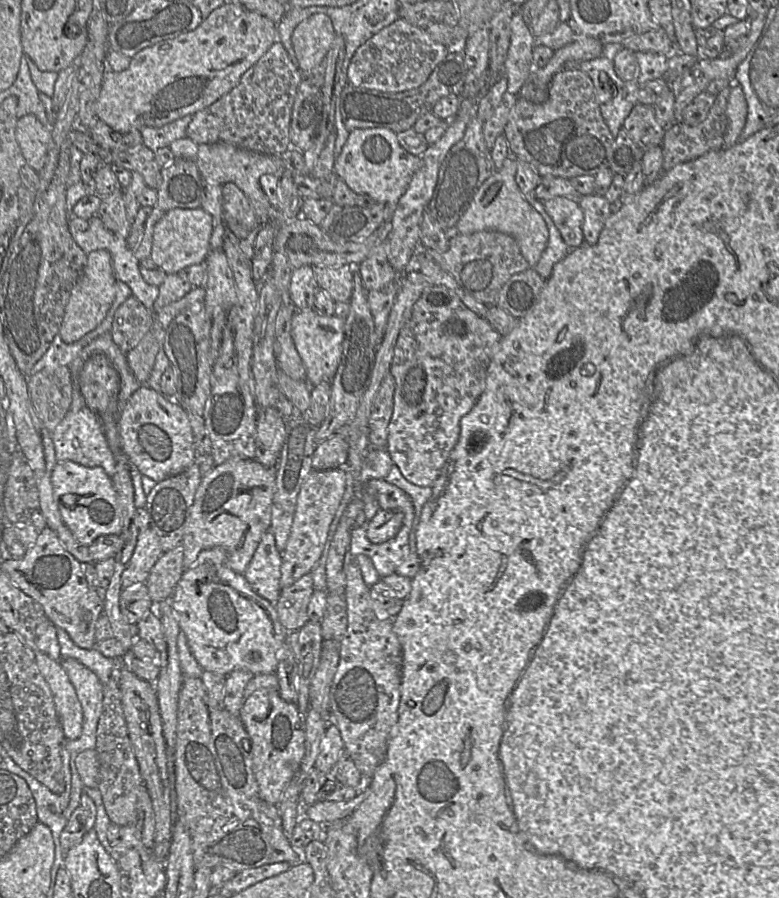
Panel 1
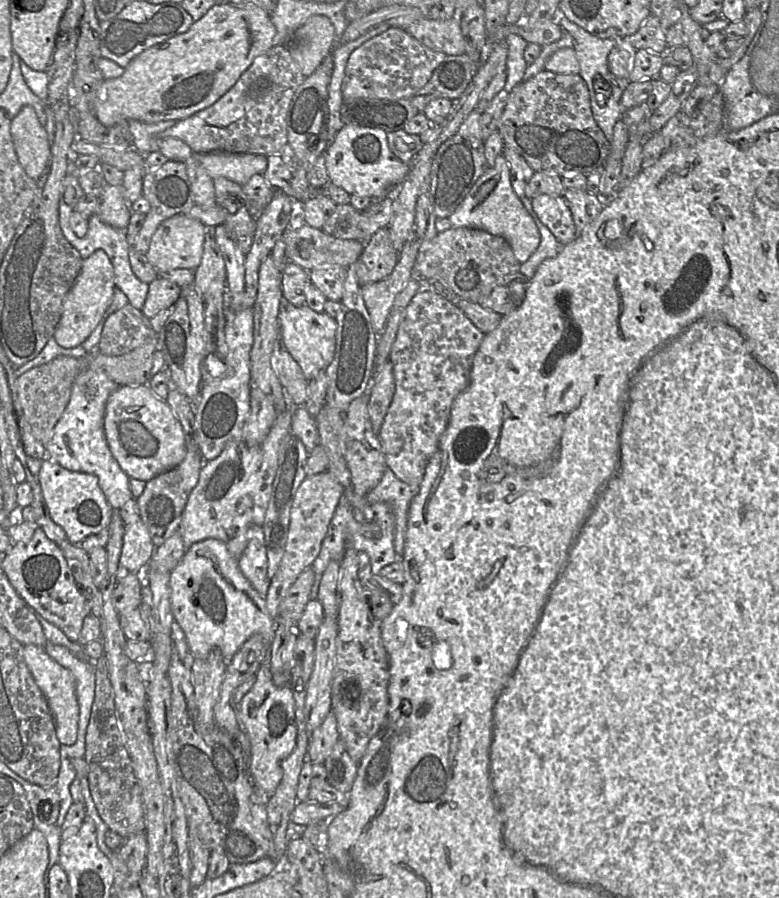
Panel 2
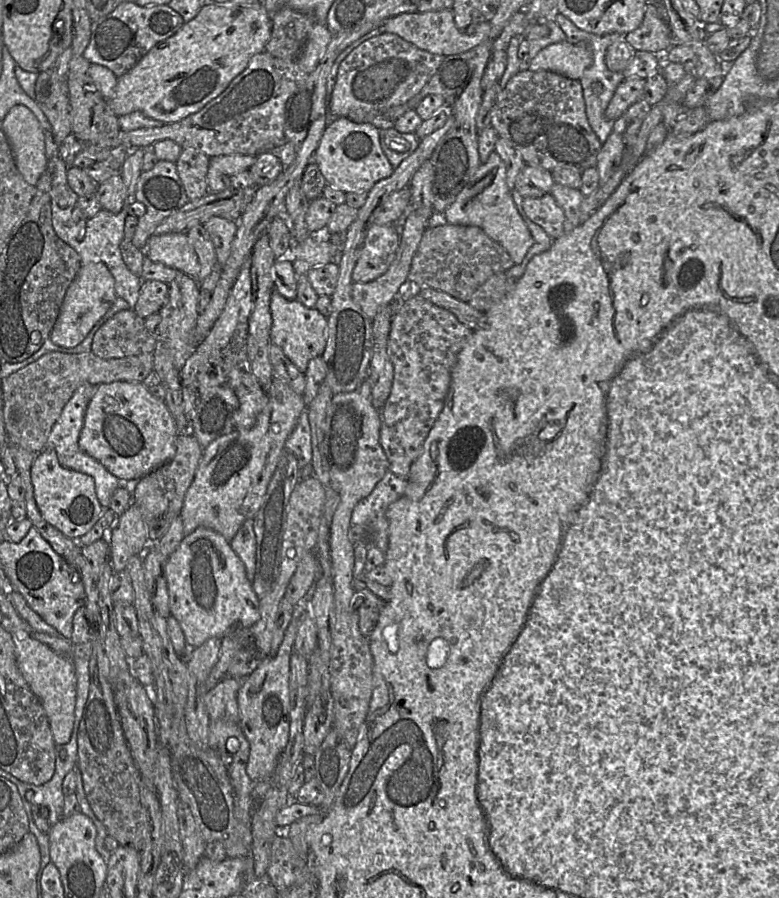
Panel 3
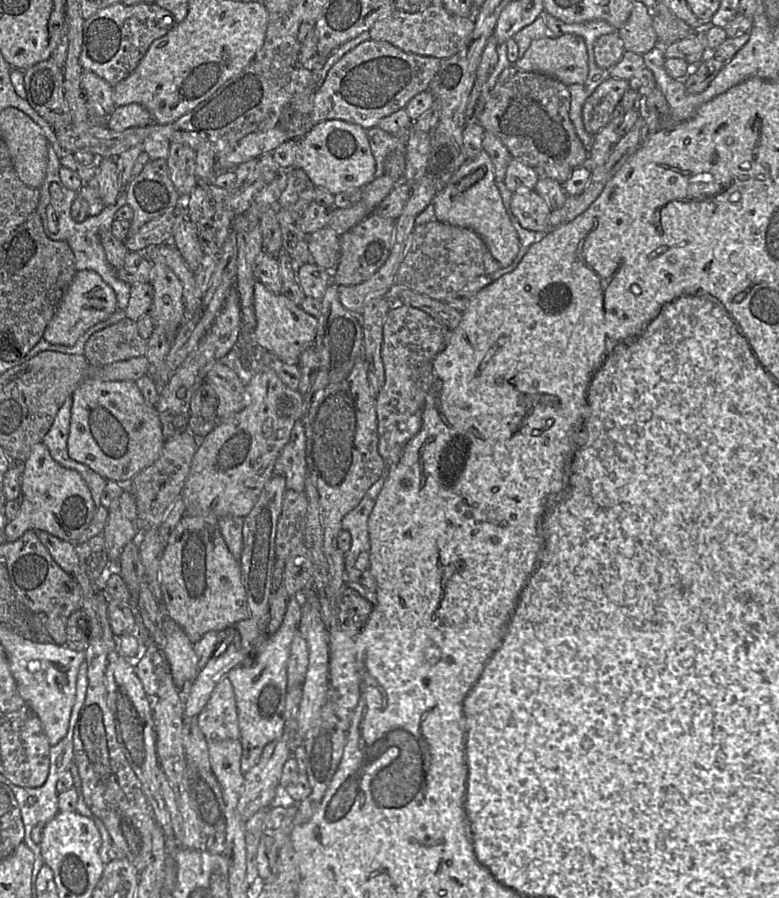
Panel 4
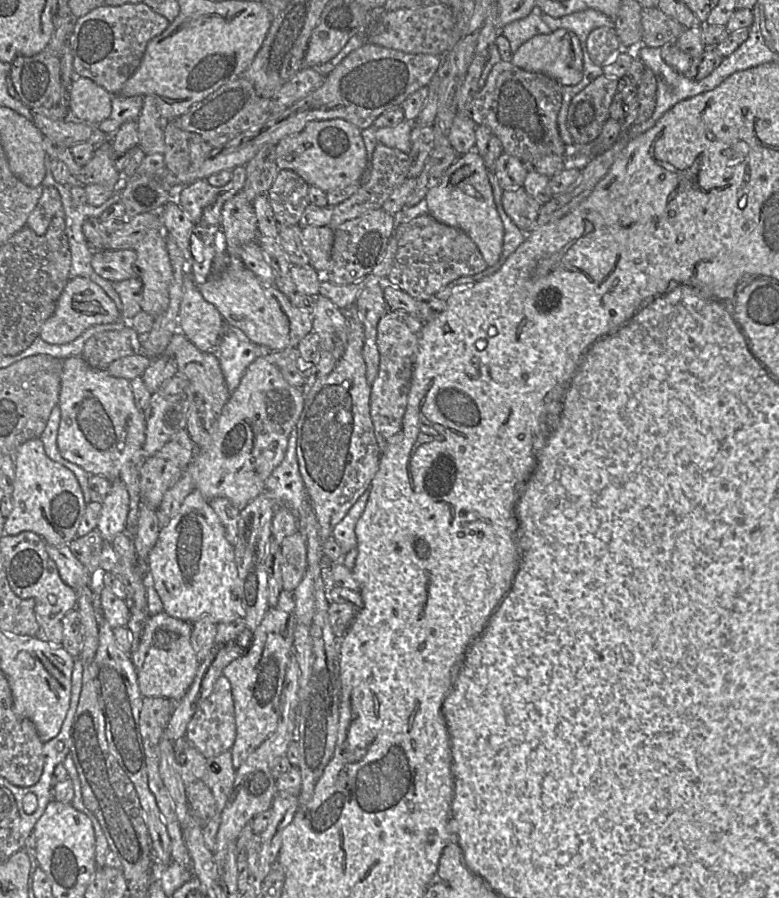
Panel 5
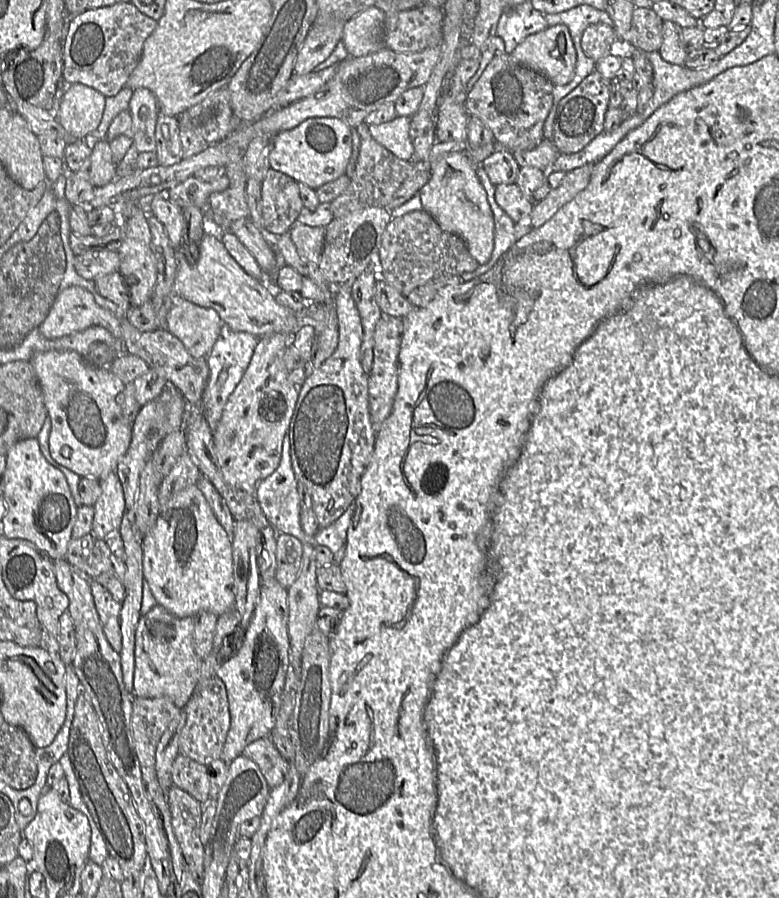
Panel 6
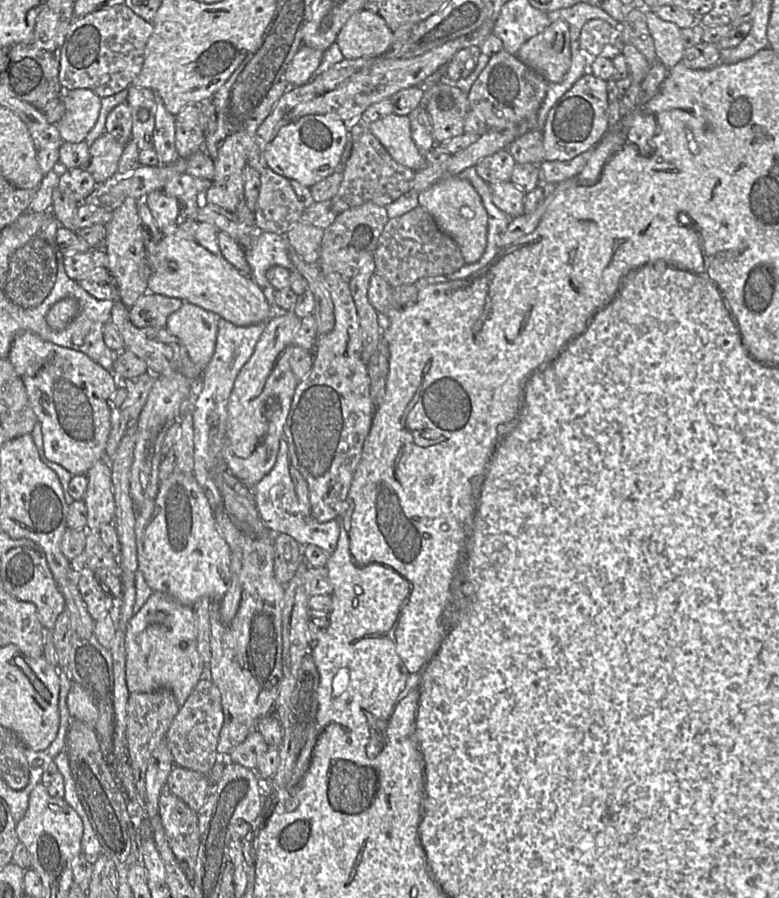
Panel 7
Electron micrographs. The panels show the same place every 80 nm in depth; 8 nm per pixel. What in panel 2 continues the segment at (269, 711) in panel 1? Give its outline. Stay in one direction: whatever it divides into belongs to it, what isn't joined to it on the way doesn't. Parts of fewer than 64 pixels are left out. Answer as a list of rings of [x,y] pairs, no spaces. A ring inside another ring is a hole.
[[[262,664],[257,670],[253,687],[239,704],[239,714],[240,724],[251,745],[249,772],[253,784],[270,796],[283,777],[281,761],[295,748],[297,726],[292,691],[290,687],[274,685],[268,664]]]

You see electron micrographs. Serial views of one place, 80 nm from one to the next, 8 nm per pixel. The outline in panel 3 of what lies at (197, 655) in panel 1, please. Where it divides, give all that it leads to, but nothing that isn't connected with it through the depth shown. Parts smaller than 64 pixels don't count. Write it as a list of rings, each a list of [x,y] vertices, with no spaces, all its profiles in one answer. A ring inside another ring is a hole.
[[[199,527],[184,536],[177,550],[167,557],[164,575],[167,581],[171,616],[178,621],[190,649],[201,646],[210,638],[221,639],[237,625],[251,627],[261,618],[260,600],[247,578],[244,564],[229,542],[209,528]]]

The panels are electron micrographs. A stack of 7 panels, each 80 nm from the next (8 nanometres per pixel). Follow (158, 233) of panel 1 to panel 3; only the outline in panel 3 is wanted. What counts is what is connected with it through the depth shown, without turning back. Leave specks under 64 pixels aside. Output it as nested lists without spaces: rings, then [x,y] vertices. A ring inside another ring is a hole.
[[[185,232],[152,235],[144,254],[153,262],[176,269],[195,281],[198,279],[200,264]]]

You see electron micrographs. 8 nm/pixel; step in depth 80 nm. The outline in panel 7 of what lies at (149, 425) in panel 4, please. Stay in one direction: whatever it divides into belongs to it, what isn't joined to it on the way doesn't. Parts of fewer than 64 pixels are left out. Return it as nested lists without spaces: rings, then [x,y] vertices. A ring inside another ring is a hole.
[[[30,331],[16,335],[7,359],[23,380],[29,404],[41,425],[45,457],[72,475],[85,475],[97,460],[103,458],[111,428],[110,398],[118,388],[118,377],[86,354],[43,340]]]

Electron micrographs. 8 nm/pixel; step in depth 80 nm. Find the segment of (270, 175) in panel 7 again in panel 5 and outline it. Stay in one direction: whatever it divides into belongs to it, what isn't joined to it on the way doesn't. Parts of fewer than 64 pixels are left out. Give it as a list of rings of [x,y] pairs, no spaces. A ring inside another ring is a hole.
[[[280,170],[267,198],[279,227],[299,224],[305,209],[310,205],[308,183],[295,172]]]

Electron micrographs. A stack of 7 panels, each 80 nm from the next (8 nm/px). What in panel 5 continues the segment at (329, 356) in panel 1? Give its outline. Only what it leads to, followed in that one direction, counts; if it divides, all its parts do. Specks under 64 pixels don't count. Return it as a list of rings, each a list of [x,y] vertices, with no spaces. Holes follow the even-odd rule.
[[[229,257],[229,264],[223,272],[211,274],[205,282],[196,285],[203,298],[221,314],[229,329],[270,351],[296,348],[302,338],[313,332],[311,315],[294,307],[273,284],[263,283],[239,257]]]

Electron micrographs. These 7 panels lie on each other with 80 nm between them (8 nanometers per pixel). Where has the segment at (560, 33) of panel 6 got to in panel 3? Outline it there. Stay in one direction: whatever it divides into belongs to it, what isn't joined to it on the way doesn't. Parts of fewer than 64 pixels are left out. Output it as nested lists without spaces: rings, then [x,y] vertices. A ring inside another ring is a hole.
[[[565,40],[539,51],[529,61],[527,70],[546,70],[579,80],[591,63],[592,54],[586,43]]]

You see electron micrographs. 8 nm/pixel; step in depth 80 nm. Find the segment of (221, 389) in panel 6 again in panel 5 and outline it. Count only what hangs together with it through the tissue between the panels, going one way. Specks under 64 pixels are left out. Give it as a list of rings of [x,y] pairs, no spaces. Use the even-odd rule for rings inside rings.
[[[227,329],[221,335],[212,353],[217,357],[227,388],[233,392],[240,384],[247,368],[256,359],[260,351],[270,351],[250,342],[241,333]]]

